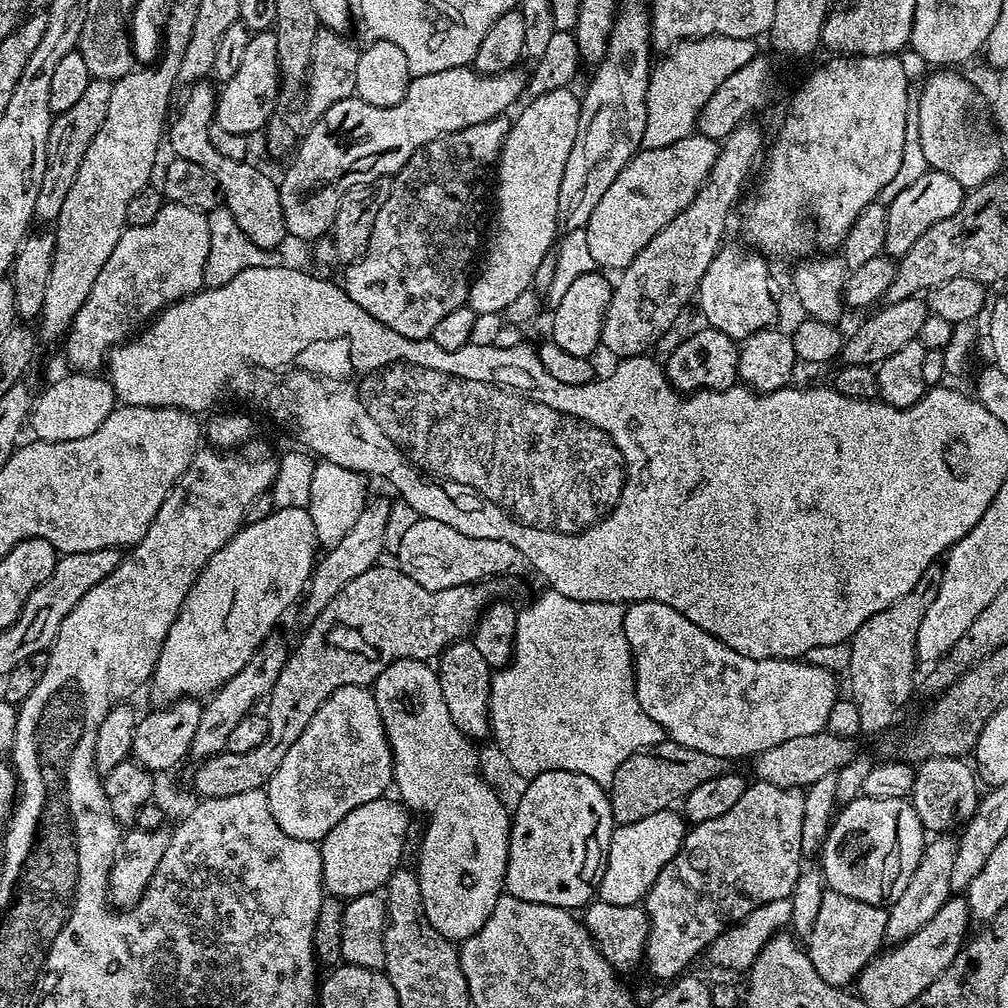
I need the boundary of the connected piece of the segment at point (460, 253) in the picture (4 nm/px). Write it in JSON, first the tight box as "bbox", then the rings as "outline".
{"bbox":[343,115,512,340],"outline":[[[502,115],[490,122],[478,122],[478,126],[443,132],[438,138],[423,144],[406,166],[391,177],[390,198],[382,202],[378,218],[374,218],[374,230],[366,254],[343,269],[344,292],[358,302],[370,318],[378,318],[382,326],[390,326],[390,330],[398,330],[398,334],[411,340],[427,340],[445,314],[468,304],[468,287],[472,284],[474,265],[482,248],[480,199],[484,196],[484,179],[499,161],[500,148],[511,125],[512,120]]]}

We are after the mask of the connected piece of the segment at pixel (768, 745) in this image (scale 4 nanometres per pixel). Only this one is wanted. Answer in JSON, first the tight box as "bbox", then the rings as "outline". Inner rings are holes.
{"bbox":[624,600,838,762],"outline":[[[637,600],[624,608],[624,633],[632,651],[631,666],[636,675],[638,702],[642,710],[662,726],[671,743],[702,754],[714,754],[729,762],[739,761],[736,752],[728,752],[728,744],[724,744],[724,732],[728,732],[728,720],[724,720],[724,716],[728,716],[728,712],[724,712],[720,696],[728,696],[728,692],[732,692],[732,740],[736,740],[736,732],[748,732],[744,758],[755,758],[782,742],[790,742],[790,738],[803,738],[806,734],[818,734],[827,729],[830,709],[838,698],[837,677],[833,673],[800,658],[755,660],[746,654],[738,654],[738,650],[730,650],[730,646],[702,630],[702,626],[694,626],[694,622],[678,614],[674,606],[653,600]],[[736,700],[744,700],[744,704],[736,708]],[[736,720],[752,720],[752,724],[736,724]]]}

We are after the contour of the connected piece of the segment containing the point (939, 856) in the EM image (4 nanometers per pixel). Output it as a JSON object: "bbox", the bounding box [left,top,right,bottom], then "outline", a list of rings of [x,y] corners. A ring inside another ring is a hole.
{"bbox":[885,836,957,946],"outline":[[[938,836],[931,839],[924,847],[918,867],[911,875],[910,882],[898,901],[889,905],[886,922],[885,941],[892,946],[912,937],[930,922],[948,898],[951,896],[950,875],[954,868],[957,841],[950,836]]]}

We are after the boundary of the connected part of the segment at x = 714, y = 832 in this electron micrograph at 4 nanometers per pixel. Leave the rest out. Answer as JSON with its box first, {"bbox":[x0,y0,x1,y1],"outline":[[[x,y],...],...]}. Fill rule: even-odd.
{"bbox":[642,782,804,982],"outline":[[[759,782],[749,783],[748,789],[742,794],[742,798],[738,798],[738,802],[734,802],[734,807],[726,810],[726,814],[722,814],[722,818],[710,818],[710,822],[702,822],[701,824],[689,827],[687,829],[684,845],[678,850],[678,854],[674,854],[674,858],[670,862],[666,862],[666,866],[658,874],[658,878],[654,882],[654,886],[650,886],[647,896],[642,901],[642,907],[648,914],[648,941],[644,947],[644,960],[646,968],[648,964],[648,972],[658,979],[664,980],[660,982],[671,982],[681,974],[689,971],[688,963],[695,958],[696,955],[703,953],[708,945],[714,942],[714,938],[718,938],[728,928],[729,924],[737,924],[742,918],[746,918],[746,914],[750,914],[754,910],[758,910],[758,906],[769,904],[775,900],[784,902],[791,897],[794,886],[798,882],[802,871],[802,806],[804,805],[804,792],[799,788],[783,788],[782,786],[770,786]]]}

